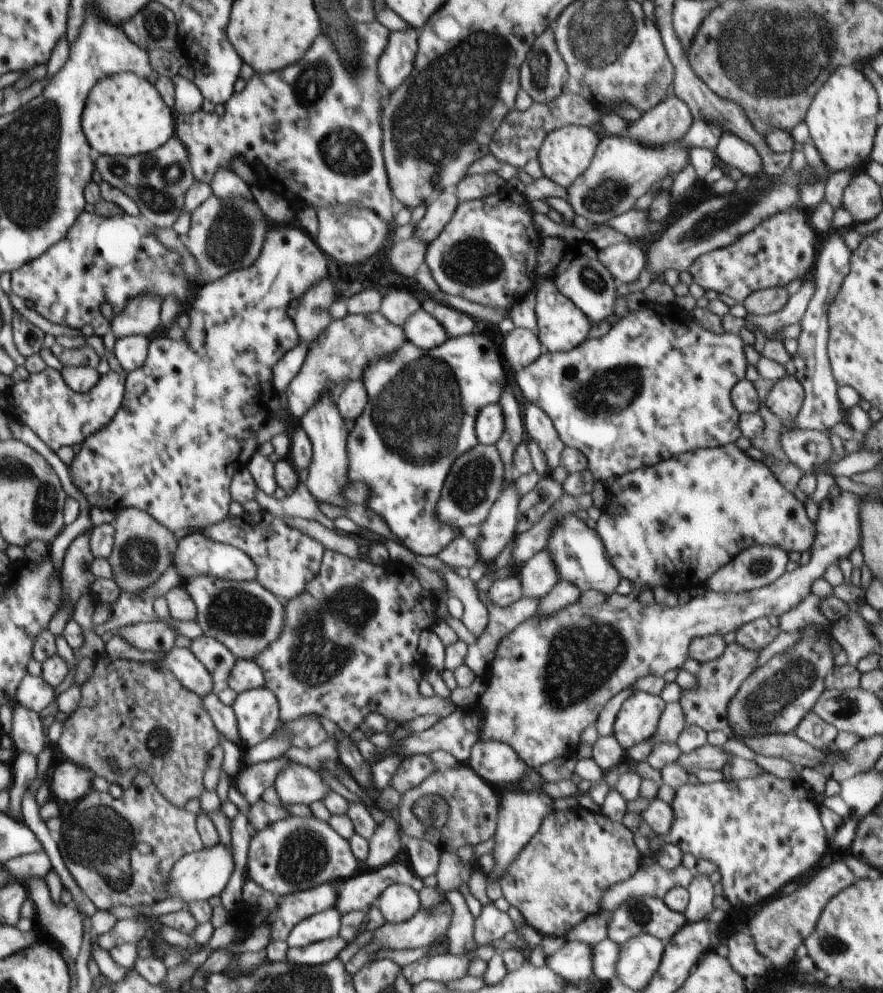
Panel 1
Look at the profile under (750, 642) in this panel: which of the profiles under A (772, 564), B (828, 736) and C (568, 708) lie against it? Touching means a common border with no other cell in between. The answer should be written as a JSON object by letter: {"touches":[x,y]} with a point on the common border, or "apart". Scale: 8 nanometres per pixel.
{"A":"apart","B":"apart","C":{"touches":[755,619]}}

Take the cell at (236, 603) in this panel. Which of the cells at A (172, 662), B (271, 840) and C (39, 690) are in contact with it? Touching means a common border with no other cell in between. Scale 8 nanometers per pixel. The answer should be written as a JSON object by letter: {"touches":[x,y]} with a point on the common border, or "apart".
{"A":"apart","B":"apart","C":"apart"}

